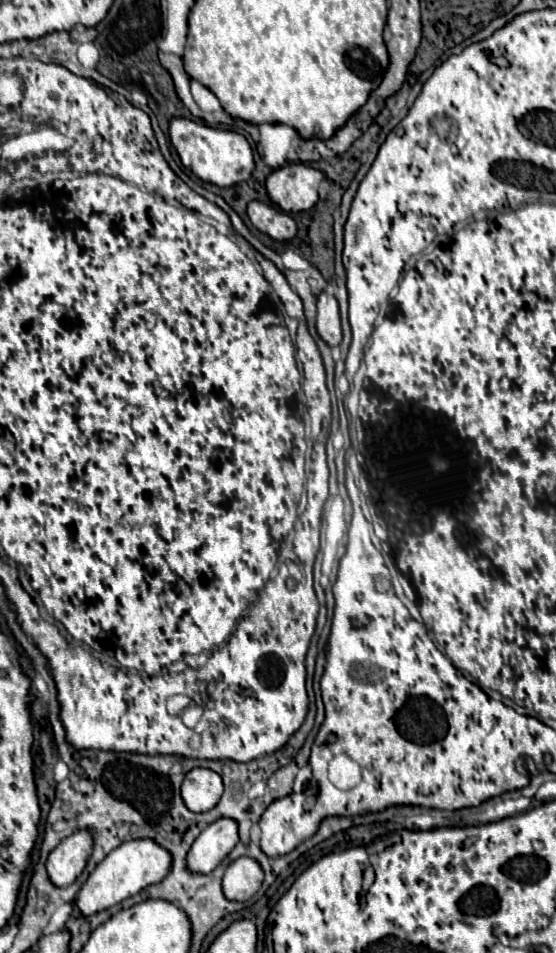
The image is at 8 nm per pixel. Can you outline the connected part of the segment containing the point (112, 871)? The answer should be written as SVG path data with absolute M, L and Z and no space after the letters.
M144 839L144 841L126 841L124 845L116 847L108 857L88 875L86 883L80 887L78 895L74 897L74 913L78 917L90 917L94 913L100 913L136 893L146 889L152 883L160 883L166 873L168 873L170 857L160 849L154 841Z

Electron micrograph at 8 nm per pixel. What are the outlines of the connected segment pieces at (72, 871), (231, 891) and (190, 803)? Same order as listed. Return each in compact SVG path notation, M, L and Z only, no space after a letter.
M78 831L72 837L64 839L56 849L50 851L46 861L46 871L56 887L68 887L86 867L86 861L92 851L90 833Z
M250 857L232 861L222 879L224 897L230 901L248 901L262 885L264 871Z
M192 769L182 783L184 805L194 813L210 811L222 795L222 779L210 769Z

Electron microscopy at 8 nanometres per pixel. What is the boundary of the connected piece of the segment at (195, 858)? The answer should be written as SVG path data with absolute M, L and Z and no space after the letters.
M220 819L208 825L192 843L186 855L186 869L194 875L212 873L218 863L234 849L238 841L236 823L232 819Z

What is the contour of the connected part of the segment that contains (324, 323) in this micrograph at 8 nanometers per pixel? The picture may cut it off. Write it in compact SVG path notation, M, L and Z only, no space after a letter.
M322 291L318 295L318 319L316 319L318 335L330 345L340 345L342 341L342 327L340 327L340 309L334 295Z

